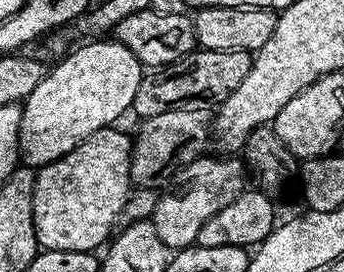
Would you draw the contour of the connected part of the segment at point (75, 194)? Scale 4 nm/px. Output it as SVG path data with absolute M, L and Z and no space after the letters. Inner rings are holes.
M112 126L96 131L74 151L37 171L33 216L35 237L44 250L96 252L97 246L114 234L121 210L135 183L134 140L117 130Z

